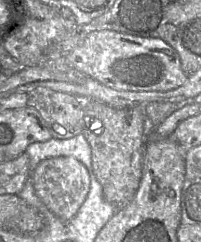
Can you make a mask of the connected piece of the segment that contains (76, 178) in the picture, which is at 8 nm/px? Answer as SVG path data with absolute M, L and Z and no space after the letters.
M72 156L47 158L33 174L33 186L38 198L63 222L73 219L90 190L90 175L85 165Z

